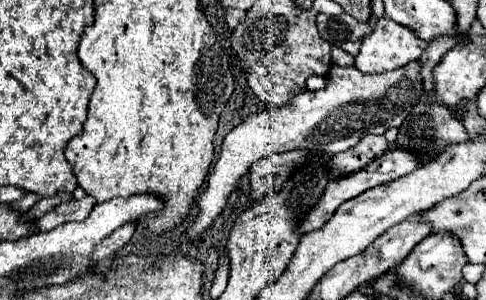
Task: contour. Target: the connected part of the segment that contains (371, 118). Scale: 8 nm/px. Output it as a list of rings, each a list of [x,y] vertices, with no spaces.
[[[418,61],[380,75],[366,75],[356,67],[332,65],[330,73],[326,75],[326,87],[322,91],[304,91],[294,97],[294,105],[290,107],[268,109],[250,115],[244,123],[234,127],[224,137],[220,157],[208,179],[210,185],[198,199],[200,213],[196,215],[192,227],[188,227],[186,235],[198,237],[212,225],[212,221],[226,205],[226,199],[232,193],[234,185],[258,159],[292,149],[314,149],[324,155],[346,151],[368,133],[384,135],[386,129],[400,127],[410,109],[418,103],[420,93],[422,75]]]

